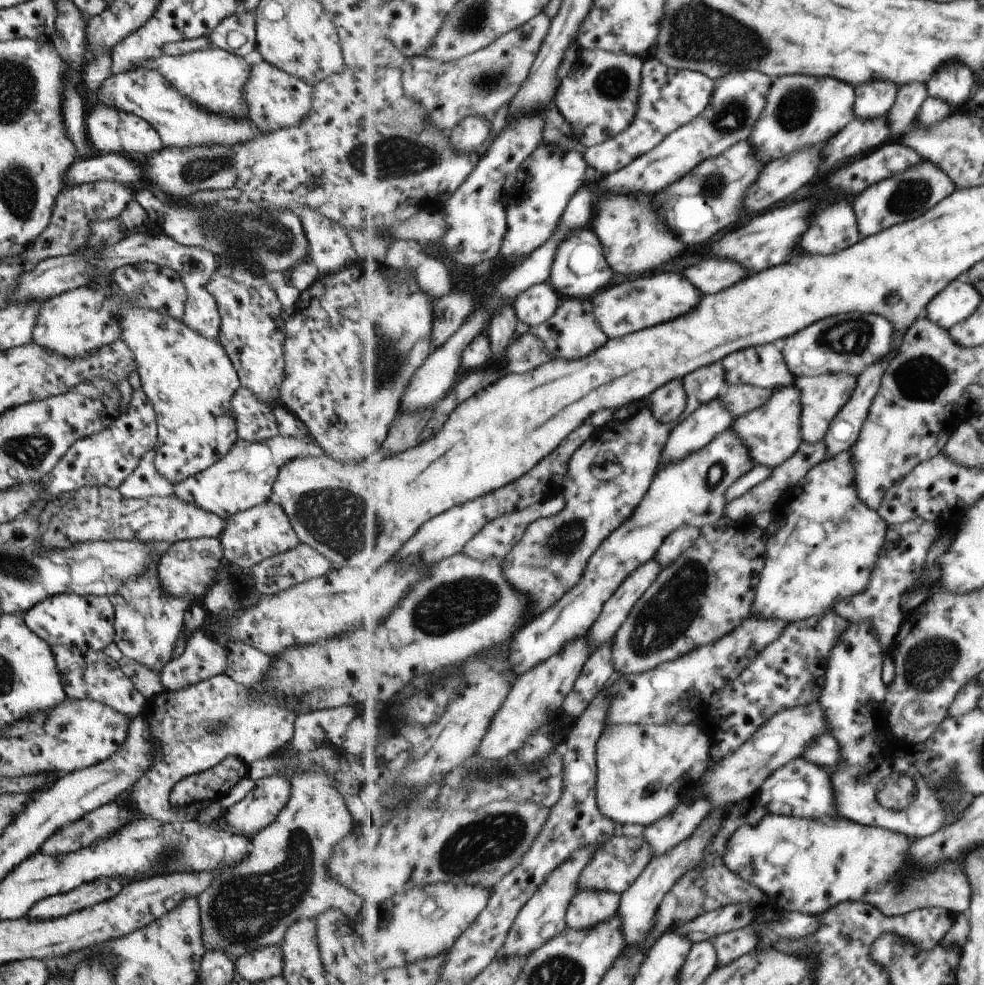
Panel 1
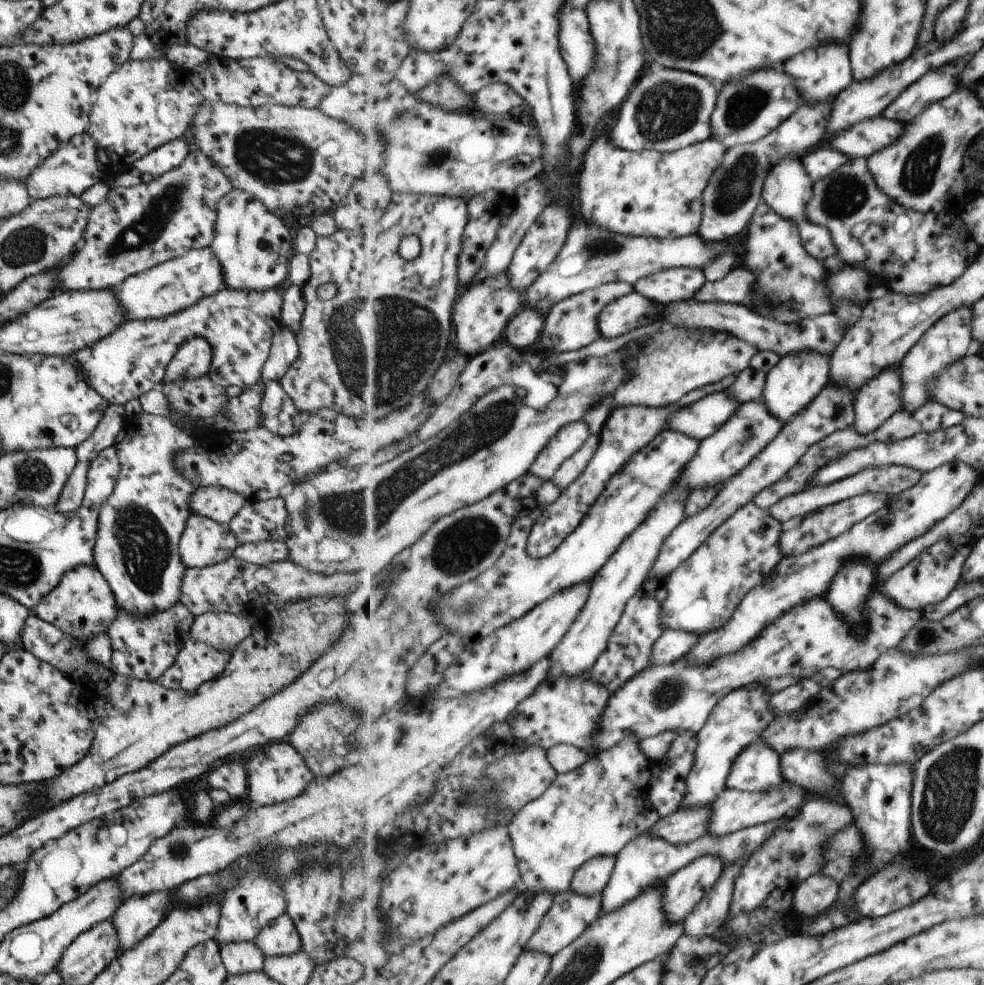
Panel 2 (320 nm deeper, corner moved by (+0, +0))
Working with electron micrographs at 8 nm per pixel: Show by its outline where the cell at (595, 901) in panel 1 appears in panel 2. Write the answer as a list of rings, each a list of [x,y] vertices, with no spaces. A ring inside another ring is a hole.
[[[599,856],[581,866],[579,872],[573,878],[572,890],[581,896],[595,896],[605,892],[615,866],[616,858],[613,856]]]

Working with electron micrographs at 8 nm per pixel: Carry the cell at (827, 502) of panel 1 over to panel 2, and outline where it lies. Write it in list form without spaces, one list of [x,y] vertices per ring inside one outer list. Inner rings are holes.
[[[895,364],[885,372],[871,378],[859,392],[854,401],[857,434],[867,436],[879,430],[899,410],[903,409],[903,382],[901,365]]]

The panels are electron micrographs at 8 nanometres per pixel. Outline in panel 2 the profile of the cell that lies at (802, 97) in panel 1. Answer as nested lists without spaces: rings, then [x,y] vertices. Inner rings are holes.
[[[823,44],[811,50],[805,50],[797,54],[797,58],[791,58],[787,64],[789,74],[797,78],[797,86],[805,90],[805,102],[809,104],[819,104],[831,100],[831,96],[837,98],[839,92],[843,92],[851,82],[853,82],[853,70],[851,70],[851,60],[849,60],[849,46],[845,44]]]

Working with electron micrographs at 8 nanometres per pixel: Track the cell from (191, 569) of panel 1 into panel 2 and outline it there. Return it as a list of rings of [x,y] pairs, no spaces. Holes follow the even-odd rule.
[[[190,513],[177,544],[177,554],[185,568],[202,568],[226,560],[237,546],[227,525]]]

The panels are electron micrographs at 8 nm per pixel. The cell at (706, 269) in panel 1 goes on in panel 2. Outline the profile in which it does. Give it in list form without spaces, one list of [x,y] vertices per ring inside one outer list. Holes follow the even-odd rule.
[[[677,267],[641,278],[634,288],[636,292],[645,294],[645,298],[653,302],[669,304],[693,298],[703,284],[705,284],[703,270]]]

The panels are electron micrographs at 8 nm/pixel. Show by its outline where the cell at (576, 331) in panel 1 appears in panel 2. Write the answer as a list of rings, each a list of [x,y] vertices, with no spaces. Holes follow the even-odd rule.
[[[613,282],[605,285],[599,285],[595,289],[571,296],[566,300],[563,300],[559,305],[556,305],[551,311],[546,314],[546,324],[544,333],[539,339],[539,346],[541,346],[541,342],[545,344],[545,348],[549,350],[547,353],[557,352],[573,352],[577,350],[581,350],[583,346],[587,346],[587,344],[591,344],[593,340],[597,340],[603,334],[601,334],[601,330],[599,330],[599,316],[601,316],[601,312],[603,312],[603,308],[608,306],[612,301],[621,299],[623,296],[632,294],[635,291],[633,285],[629,282]]]

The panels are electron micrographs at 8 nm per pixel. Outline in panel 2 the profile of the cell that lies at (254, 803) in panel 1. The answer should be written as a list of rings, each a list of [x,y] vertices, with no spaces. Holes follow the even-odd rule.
[[[273,742],[245,764],[247,799],[251,807],[263,807],[299,796],[313,780],[303,758],[285,742]]]

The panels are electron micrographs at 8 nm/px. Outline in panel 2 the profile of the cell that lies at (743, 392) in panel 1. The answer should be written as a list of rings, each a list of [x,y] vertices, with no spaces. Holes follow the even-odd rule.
[[[728,391],[717,392],[695,402],[693,406],[687,406],[685,410],[679,410],[669,420],[667,429],[703,441],[713,437],[741,410],[741,406],[743,403],[731,398]]]

